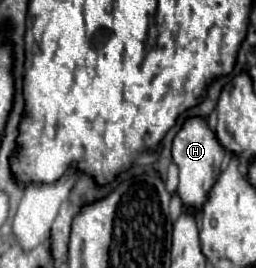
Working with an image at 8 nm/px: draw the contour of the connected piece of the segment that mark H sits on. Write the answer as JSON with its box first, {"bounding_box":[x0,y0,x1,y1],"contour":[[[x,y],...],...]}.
{"bounding_box":[173,117,227,213],"contour":[[[189,117],[177,131],[173,139],[173,161],[179,167],[179,187],[177,193],[181,197],[183,207],[199,213],[201,203],[207,199],[207,193],[211,185],[215,183],[217,175],[221,173],[221,163],[225,159],[227,151],[217,139],[215,131],[209,127],[209,121],[205,117]]]}

